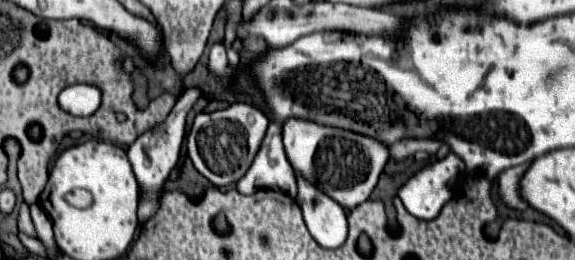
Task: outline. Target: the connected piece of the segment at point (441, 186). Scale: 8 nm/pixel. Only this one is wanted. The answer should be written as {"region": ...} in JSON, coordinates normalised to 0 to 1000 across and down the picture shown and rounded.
{"region":[[[776,604],[723,658],[699,712],[699,781],[706,812],[727,842],[762,835],[769,788],[786,758],[797,654],[807,665],[802,619],[798,604]]]}

